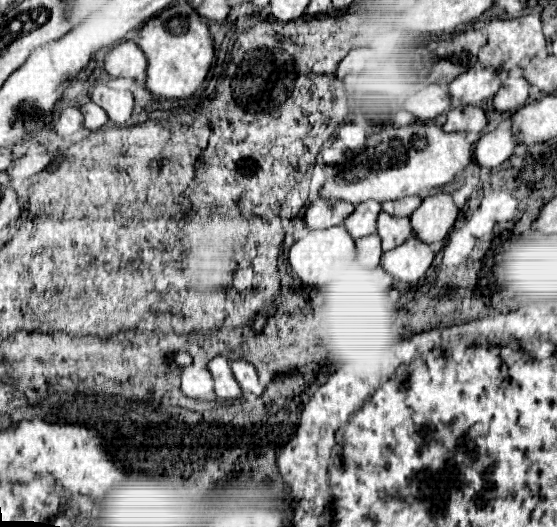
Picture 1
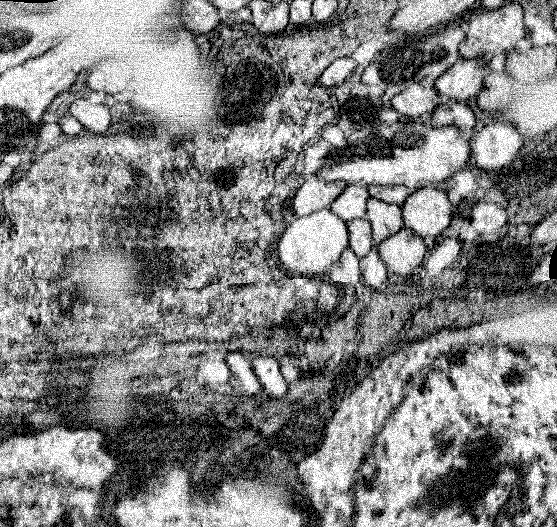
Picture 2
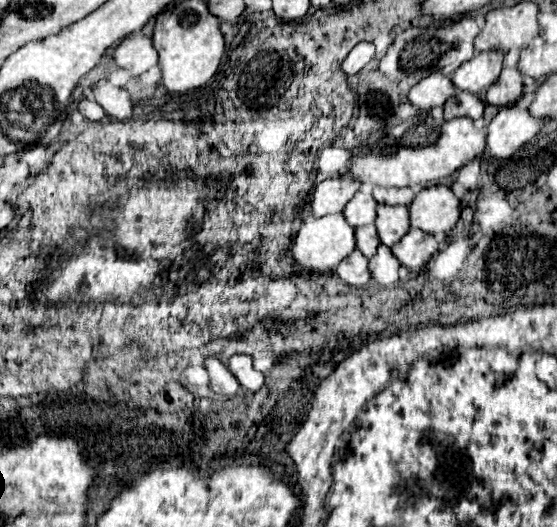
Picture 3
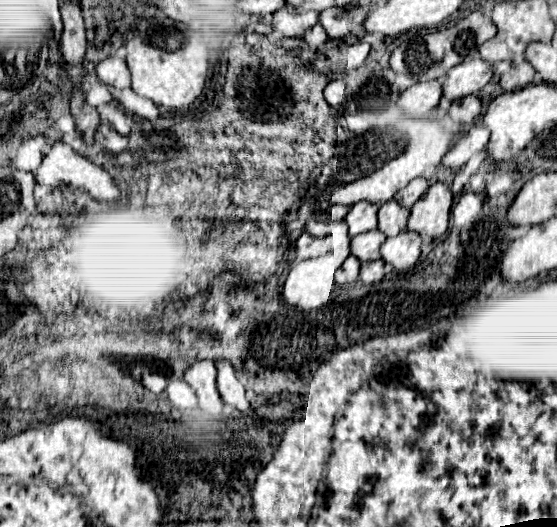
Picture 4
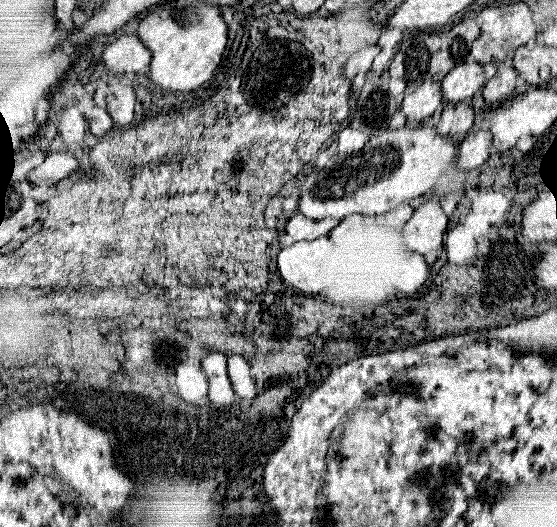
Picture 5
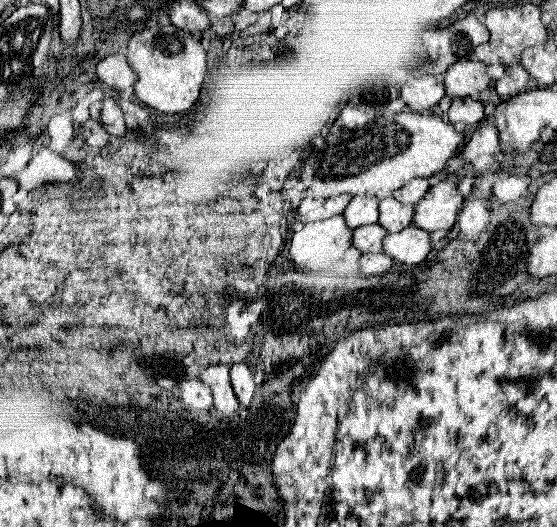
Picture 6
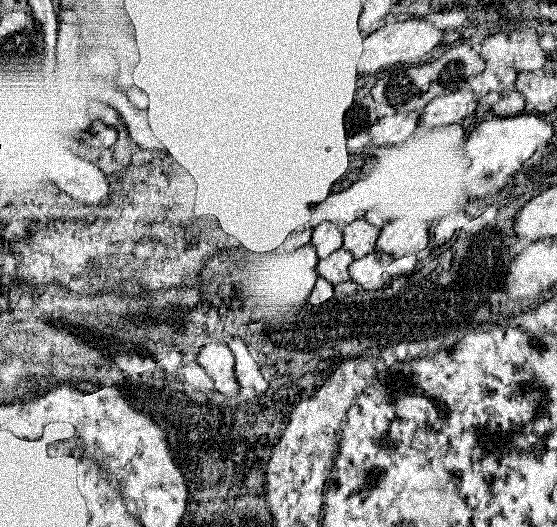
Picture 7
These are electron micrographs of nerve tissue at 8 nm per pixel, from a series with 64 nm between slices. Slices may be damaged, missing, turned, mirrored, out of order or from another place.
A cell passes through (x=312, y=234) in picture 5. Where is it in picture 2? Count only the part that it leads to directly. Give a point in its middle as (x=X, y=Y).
(x=314, y=196)

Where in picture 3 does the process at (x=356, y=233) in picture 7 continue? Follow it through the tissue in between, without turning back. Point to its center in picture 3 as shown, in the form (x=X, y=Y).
(x=392, y=222)

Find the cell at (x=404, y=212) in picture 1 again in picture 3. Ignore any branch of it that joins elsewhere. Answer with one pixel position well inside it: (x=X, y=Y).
(x=384, y=196)

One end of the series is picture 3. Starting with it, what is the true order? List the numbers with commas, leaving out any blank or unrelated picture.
3, 2, 1, 5, 6, 4, 7

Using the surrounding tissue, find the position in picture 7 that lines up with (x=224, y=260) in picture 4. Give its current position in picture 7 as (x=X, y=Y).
(x=215, y=259)

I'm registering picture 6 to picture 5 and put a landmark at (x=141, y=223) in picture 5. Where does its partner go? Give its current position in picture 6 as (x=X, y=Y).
(x=136, y=232)

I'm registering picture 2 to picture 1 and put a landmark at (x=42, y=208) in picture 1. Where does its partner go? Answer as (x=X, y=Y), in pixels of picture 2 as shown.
(x=20, y=210)

